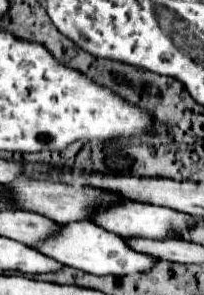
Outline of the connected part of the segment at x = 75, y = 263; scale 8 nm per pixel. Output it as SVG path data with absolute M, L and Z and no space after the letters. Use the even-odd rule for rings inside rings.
M75 221L73 225L65 225L65 233L61 233L61 237L51 237L49 241L45 241L45 245L39 245L37 249L41 249L41 253L55 257L57 261L65 263L67 267L73 269L81 269L81 271L89 271L93 275L133 275L133 273L145 273L149 269L153 269L161 259L149 253L141 253L129 247L129 243L107 231L101 229L95 223L83 223L83 221Z

